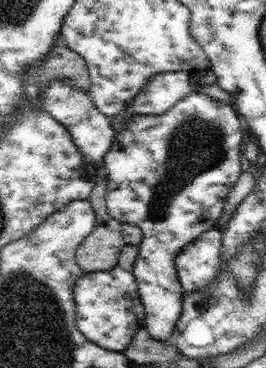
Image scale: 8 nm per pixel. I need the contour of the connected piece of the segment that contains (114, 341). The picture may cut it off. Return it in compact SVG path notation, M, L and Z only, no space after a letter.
M128 245L120 251L116 266L110 271L84 273L76 282L73 293L76 324L82 334L106 350L124 352L134 334L143 327L145 308L139 297L133 266L139 247Z

